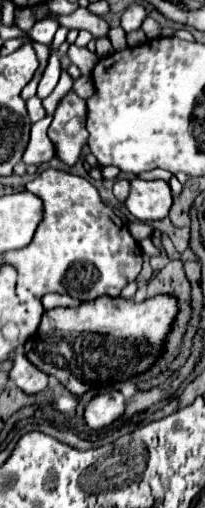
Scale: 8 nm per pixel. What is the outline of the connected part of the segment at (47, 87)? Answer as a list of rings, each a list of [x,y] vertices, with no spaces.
[[[52,52],[50,62],[48,62],[48,66],[46,66],[46,70],[44,70],[44,76],[42,76],[40,84],[38,84],[38,94],[36,94],[36,96],[38,96],[38,98],[50,96],[52,90],[56,88],[58,80],[60,80],[60,60],[58,60],[56,52]]]

